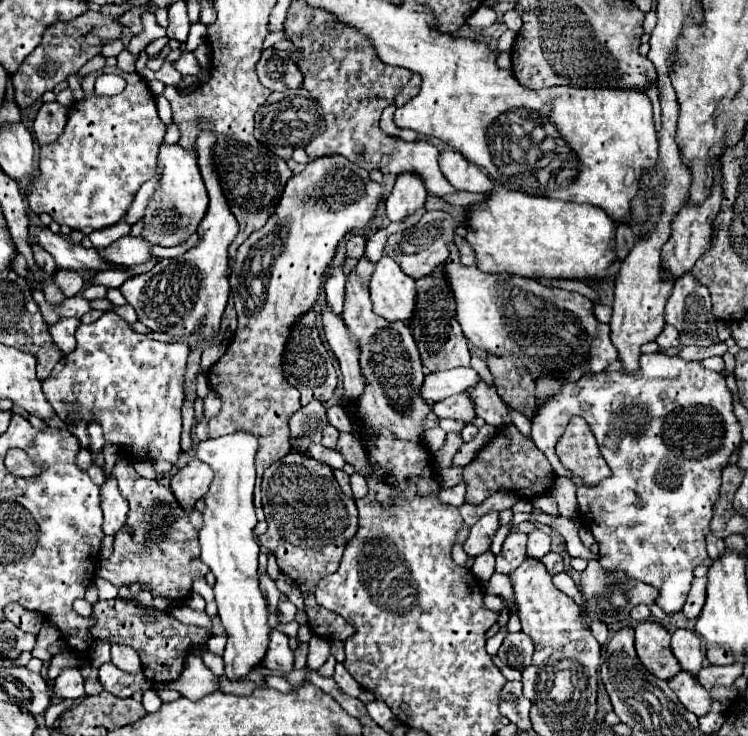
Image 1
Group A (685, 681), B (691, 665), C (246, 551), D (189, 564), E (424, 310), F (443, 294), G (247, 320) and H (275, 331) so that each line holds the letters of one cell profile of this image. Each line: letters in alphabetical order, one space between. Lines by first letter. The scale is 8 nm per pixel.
A
B
C
D
E F
G H

